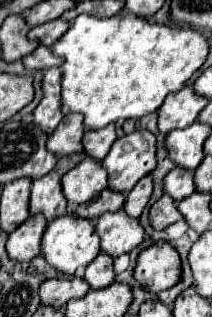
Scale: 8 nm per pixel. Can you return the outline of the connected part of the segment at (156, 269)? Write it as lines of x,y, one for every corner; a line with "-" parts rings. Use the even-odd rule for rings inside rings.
160,240
140,252
134,278
150,292
162,292
178,284
182,274
182,262
178,250

